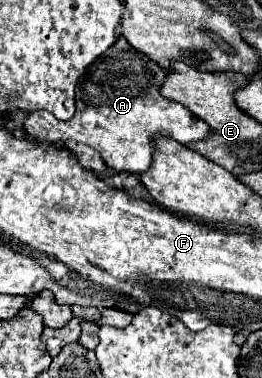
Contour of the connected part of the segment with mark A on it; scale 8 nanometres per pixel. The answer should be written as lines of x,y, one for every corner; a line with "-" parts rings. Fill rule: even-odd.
118,37
118,41
86,69
86,75
78,79
76,113
72,119
60,121
52,113
34,111
26,117
24,131
30,137
50,143
66,139
86,143
96,149
106,167
114,169
116,173
142,173
152,161
154,135
164,135
178,143
190,143
200,141
208,133
208,125
188,113
184,105
166,101
162,95
158,95
164,77
164,69
160,69
146,55
134,51
126,39

